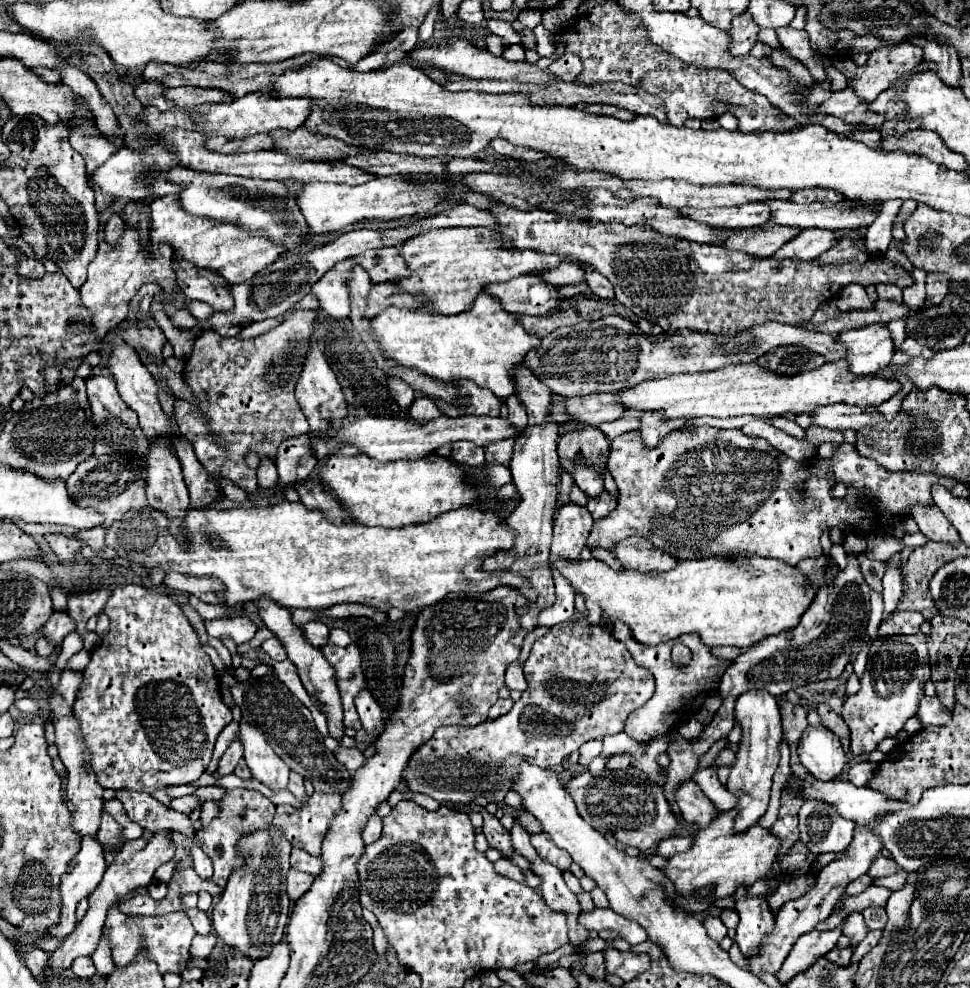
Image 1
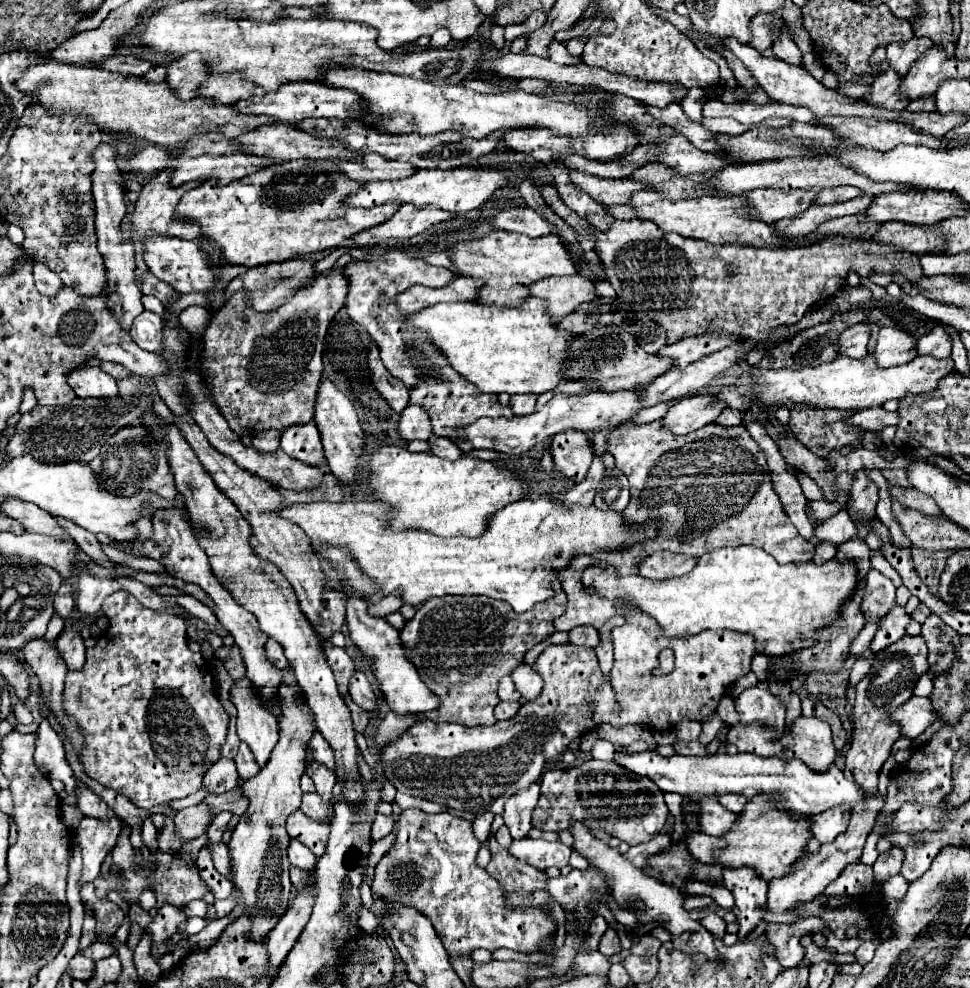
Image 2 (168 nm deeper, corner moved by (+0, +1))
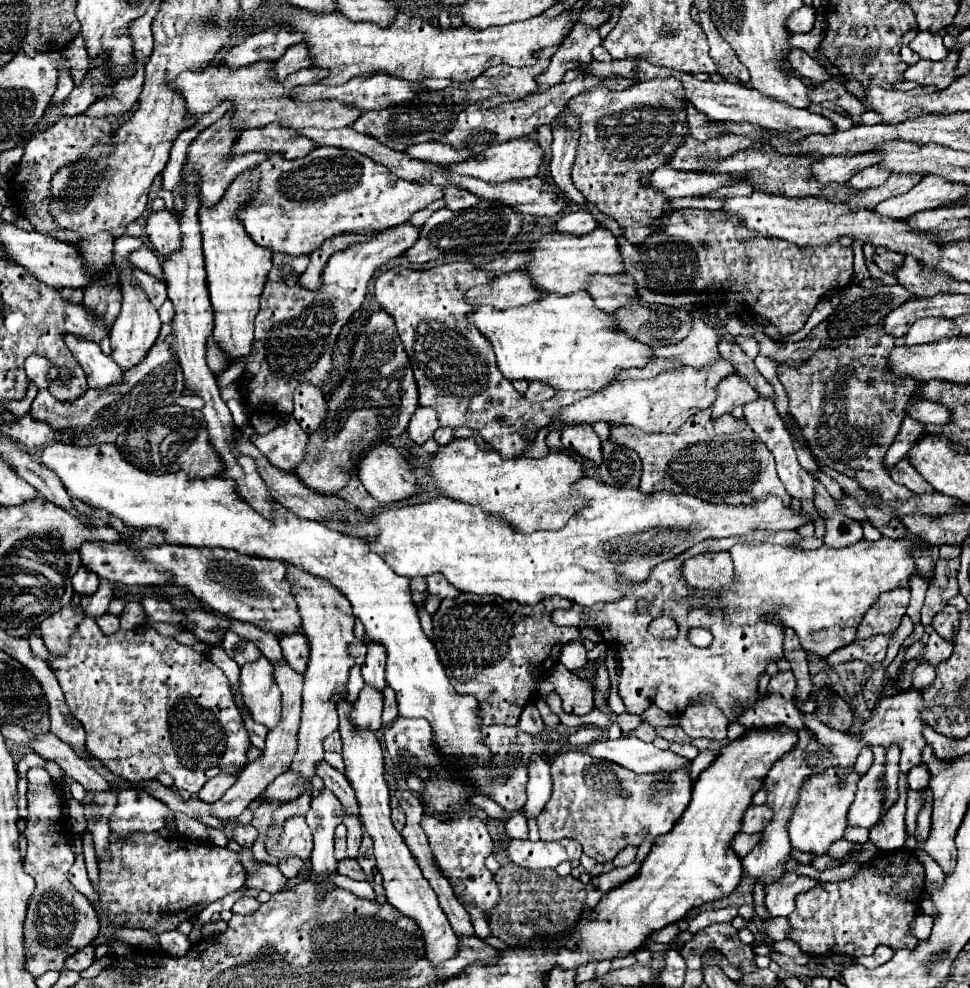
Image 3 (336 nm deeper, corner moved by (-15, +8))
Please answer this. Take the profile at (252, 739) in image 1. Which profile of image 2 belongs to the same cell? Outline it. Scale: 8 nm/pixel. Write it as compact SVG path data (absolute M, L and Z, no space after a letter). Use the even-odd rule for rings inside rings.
M248 678L236 680L230 696L238 710L238 736L250 746L256 764L264 766L278 742L278 720L270 712L256 706L256 698L252 698L252 684L248 682Z

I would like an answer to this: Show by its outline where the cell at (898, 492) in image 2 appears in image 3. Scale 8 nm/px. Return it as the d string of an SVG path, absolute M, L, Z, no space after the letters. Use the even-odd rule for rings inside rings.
M903 457L899 463L895 463L893 467L889 467L889 475L895 483L905 485L909 491L933 491L933 487L929 487L929 483L911 467L909 459Z

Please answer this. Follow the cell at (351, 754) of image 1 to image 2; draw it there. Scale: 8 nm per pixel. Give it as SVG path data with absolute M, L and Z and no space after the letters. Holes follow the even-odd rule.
M316 732L310 738L310 746L312 746L312 756L316 758L316 762L324 764L328 770L336 770L336 760L334 760L334 750L328 746L328 742L324 740L324 736L320 732Z

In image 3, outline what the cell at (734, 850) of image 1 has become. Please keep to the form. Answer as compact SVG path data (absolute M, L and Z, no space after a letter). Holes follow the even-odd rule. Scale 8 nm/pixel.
M831 767L823 775L811 775L801 787L799 801L787 825L791 847L815 855L825 855L829 845L841 839L843 831L847 829L847 811L849 805L853 803L859 779L861 775L855 769L841 769L841 767ZM839 781L843 781L843 785L839 785Z

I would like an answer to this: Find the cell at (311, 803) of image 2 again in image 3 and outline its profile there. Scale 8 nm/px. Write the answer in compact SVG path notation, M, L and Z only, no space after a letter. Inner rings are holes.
M345 815L343 823L345 823L345 827L349 829L349 831L347 831L347 855L349 855L351 859L355 859L355 857L357 857L357 851L359 851L359 845L361 845L363 827L361 827L361 823L357 821L357 817L353 817L353 815Z

